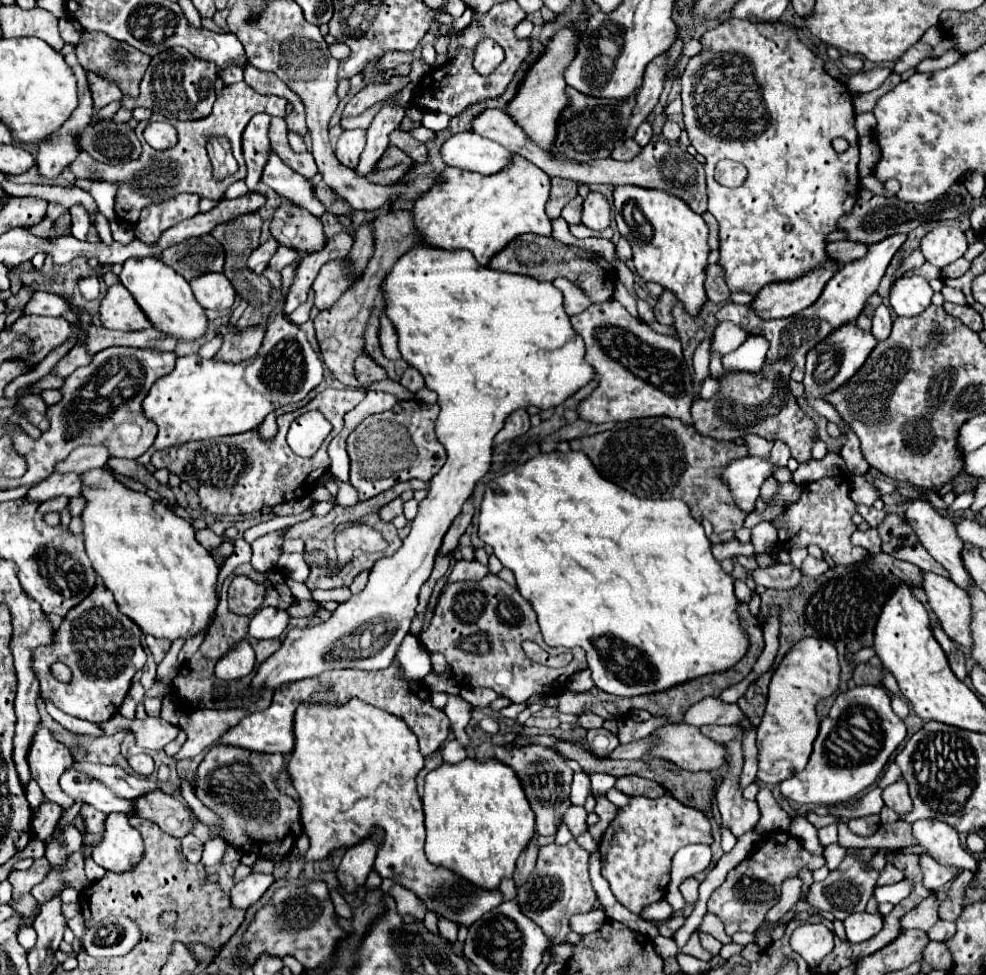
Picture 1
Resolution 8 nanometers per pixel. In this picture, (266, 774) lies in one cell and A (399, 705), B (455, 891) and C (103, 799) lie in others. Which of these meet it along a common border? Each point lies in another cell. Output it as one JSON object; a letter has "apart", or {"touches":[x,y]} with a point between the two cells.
{"A":{"touches":[244,748]},"B":{"touches":[300,818]},"C":"apart"}

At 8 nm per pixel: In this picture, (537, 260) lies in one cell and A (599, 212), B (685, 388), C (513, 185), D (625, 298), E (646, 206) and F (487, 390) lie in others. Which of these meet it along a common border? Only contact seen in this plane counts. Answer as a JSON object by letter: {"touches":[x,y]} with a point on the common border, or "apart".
{"A":"apart","B":{"touches":[602,302]},"C":{"touches":[513,239]},"D":{"touches":[614,288]},"E":"apart","F":{"touches":[519,273]}}

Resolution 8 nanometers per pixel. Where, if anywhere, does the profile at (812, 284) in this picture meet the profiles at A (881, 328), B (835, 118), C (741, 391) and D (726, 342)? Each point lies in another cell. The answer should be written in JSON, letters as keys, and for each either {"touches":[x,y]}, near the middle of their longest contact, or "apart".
{"A":"apart","B":{"touches":[793,279]},"C":"apart","D":"apart"}

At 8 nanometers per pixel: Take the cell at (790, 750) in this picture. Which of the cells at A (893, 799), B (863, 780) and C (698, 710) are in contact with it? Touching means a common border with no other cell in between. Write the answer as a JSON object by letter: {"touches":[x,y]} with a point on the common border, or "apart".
{"A":"apart","B":{"touches":[808,760]},"C":"apart"}

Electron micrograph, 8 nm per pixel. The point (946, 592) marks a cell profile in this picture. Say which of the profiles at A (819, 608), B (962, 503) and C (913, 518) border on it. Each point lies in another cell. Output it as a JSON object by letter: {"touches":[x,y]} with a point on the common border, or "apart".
{"A":{"touches":[922,579]},"B":"apart","C":{"touches":[957,585]}}

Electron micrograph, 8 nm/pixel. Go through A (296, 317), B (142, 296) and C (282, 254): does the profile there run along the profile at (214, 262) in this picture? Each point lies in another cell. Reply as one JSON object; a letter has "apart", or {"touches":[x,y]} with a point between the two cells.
{"A":"apart","B":{"touches":[173,269]},"C":"apart"}

